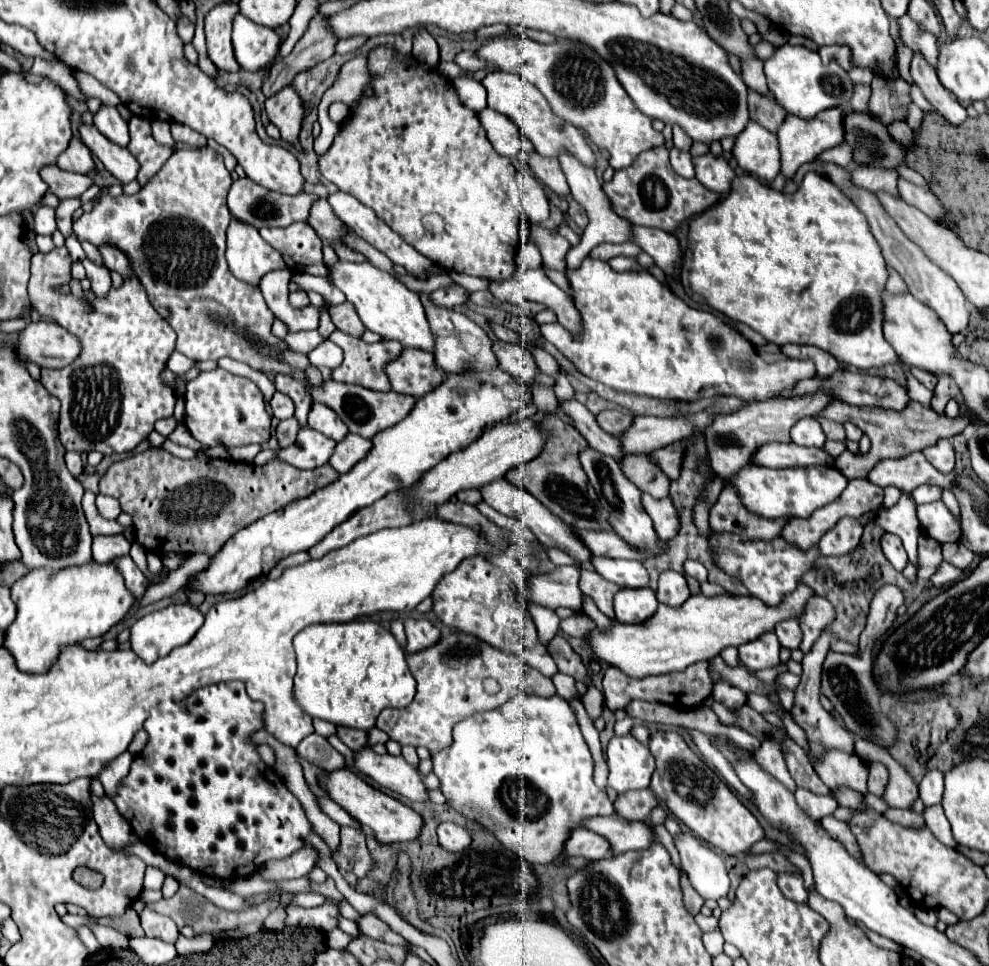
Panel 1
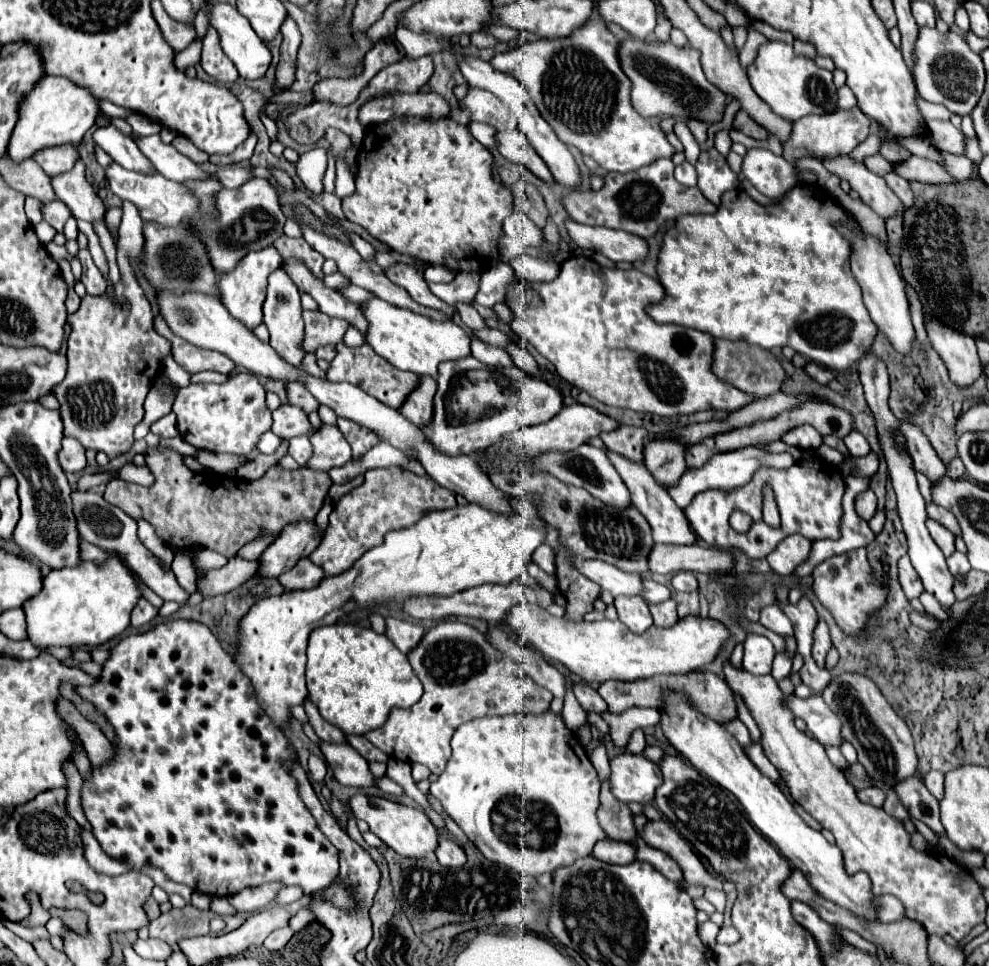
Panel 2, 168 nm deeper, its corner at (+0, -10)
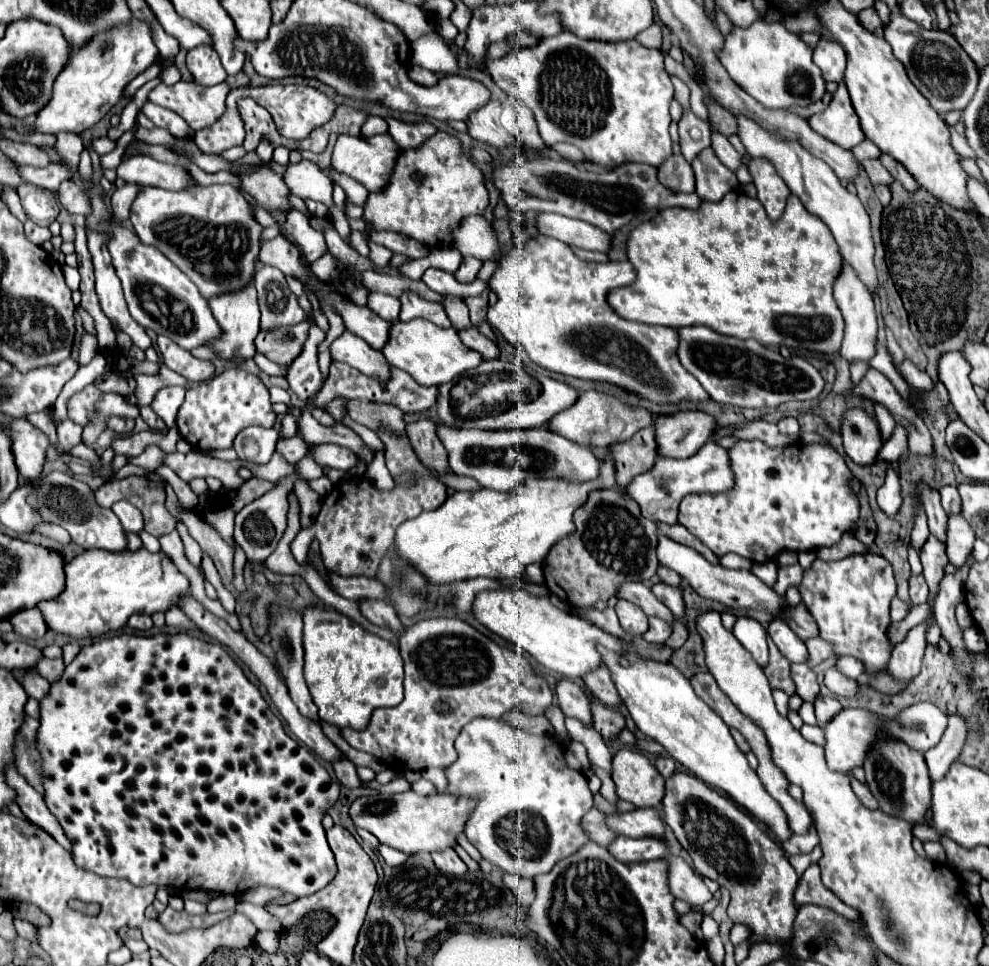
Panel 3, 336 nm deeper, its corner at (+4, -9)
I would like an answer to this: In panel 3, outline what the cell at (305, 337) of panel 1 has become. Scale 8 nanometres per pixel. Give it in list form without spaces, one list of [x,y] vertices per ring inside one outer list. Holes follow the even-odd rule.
[[[345,331],[341,337],[337,337],[329,347],[331,359],[349,363],[351,367],[357,367],[365,375],[387,379],[389,377],[389,363],[381,357],[381,351],[371,349],[361,337]]]

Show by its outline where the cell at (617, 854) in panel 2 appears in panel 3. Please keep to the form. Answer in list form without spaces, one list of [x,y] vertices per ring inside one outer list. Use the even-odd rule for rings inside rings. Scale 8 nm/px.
[[[621,835],[609,845],[609,853],[621,863],[635,863],[661,859],[665,857],[667,847],[665,843],[657,843],[657,839],[629,839]]]

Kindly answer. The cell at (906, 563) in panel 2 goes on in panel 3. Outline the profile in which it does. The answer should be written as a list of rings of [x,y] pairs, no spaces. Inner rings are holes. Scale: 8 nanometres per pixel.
[[[911,575],[909,577],[909,595],[911,595],[913,605],[919,605],[919,603],[927,601],[929,589],[927,589],[927,583],[925,583],[923,575]]]

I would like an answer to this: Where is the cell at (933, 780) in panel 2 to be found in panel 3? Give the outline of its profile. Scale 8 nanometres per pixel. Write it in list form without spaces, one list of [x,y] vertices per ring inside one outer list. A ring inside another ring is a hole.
[[[951,715],[949,725],[947,725],[939,745],[935,745],[933,749],[923,753],[925,763],[929,767],[931,781],[939,781],[947,773],[949,765],[959,757],[961,747],[965,743],[965,735],[967,735],[965,721],[961,717],[957,717],[957,715]]]

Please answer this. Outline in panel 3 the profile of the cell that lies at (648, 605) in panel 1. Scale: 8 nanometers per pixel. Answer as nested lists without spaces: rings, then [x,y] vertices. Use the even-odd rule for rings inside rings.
[[[619,599],[615,605],[617,617],[621,621],[621,627],[625,633],[629,635],[643,635],[647,631],[647,615],[641,611],[641,607]]]

